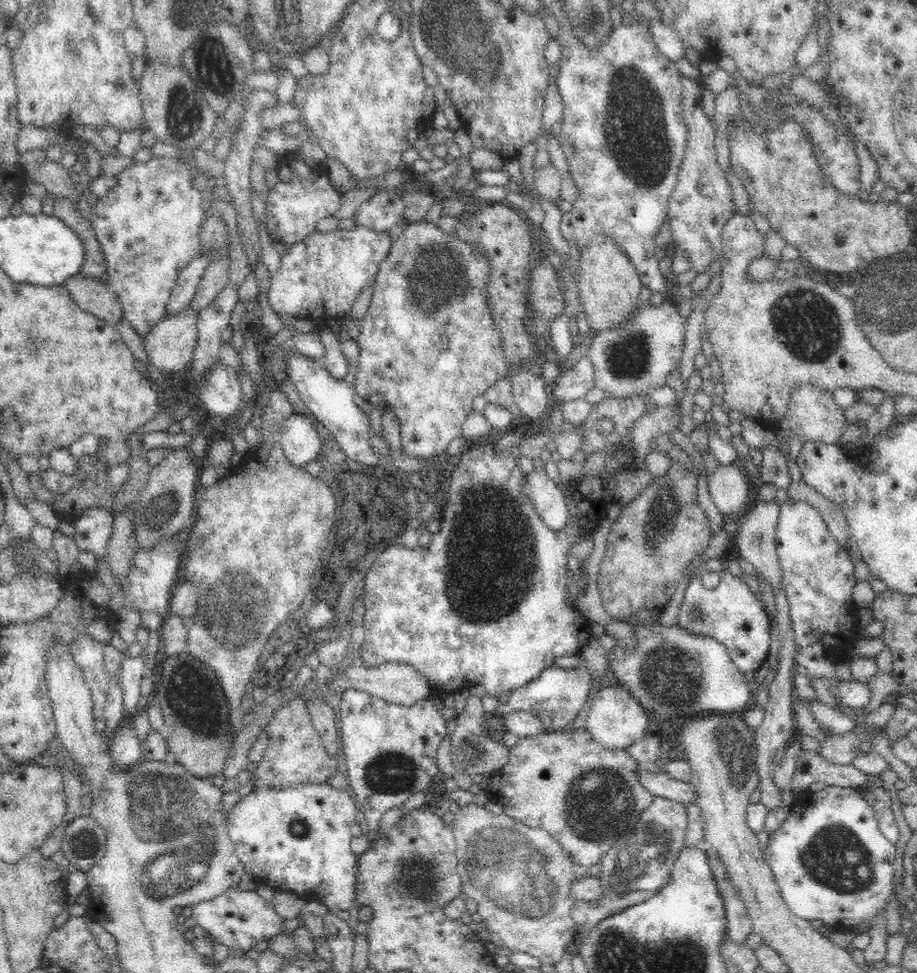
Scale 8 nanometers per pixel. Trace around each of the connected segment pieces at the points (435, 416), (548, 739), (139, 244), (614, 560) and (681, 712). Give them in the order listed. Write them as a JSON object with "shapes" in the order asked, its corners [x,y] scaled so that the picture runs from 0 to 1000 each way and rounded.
{"shapes":[[[[460,225],[443,234],[429,249],[425,261],[413,273],[412,282],[407,292],[407,303],[405,304],[403,316],[394,335],[393,345],[390,345],[390,357],[393,357],[393,378],[388,386],[388,404],[397,411],[406,408],[414,408],[417,418],[423,418],[430,422],[436,439],[435,450],[441,459],[438,467],[454,472],[467,472],[478,468],[487,467],[489,458],[499,448],[504,448],[504,438],[508,430],[517,423],[517,409],[528,406],[530,401],[534,401],[541,393],[553,390],[556,386],[556,376],[550,365],[550,348],[545,342],[545,336],[539,326],[539,318],[534,316],[531,306],[531,292],[535,287],[535,267],[527,259],[518,259],[515,251],[509,247],[504,247],[496,238],[484,238],[477,231],[477,226],[465,227]]],[[[639,749],[625,751],[624,754],[591,752],[567,760],[561,769],[555,770],[554,783],[534,795],[534,809],[528,813],[532,823],[547,828],[550,837],[559,845],[595,855],[611,867],[626,889],[640,894],[678,867],[679,862],[690,854],[696,841],[712,824],[711,816],[696,803],[695,787],[683,772],[656,769]]],[[[170,160],[169,163],[161,164],[160,168],[146,166],[142,172],[135,173],[126,181],[126,191],[118,197],[113,203],[108,203],[105,209],[105,214],[99,218],[99,231],[109,250],[109,256],[113,260],[113,272],[116,272],[116,285],[119,286],[119,295],[129,303],[134,318],[134,326],[140,329],[140,333],[152,345],[161,345],[166,341],[166,337],[178,329],[180,319],[182,317],[183,307],[185,307],[188,297],[191,295],[194,283],[203,275],[212,265],[216,264],[216,232],[220,230],[221,224],[225,222],[225,210],[220,205],[218,193],[214,193],[214,189],[209,189],[209,165],[205,168],[196,166],[196,163],[180,163],[179,160]]],[[[734,475],[724,491],[713,490],[712,496],[698,510],[679,519],[677,528],[662,549],[660,569],[653,580],[650,596],[661,631],[682,638],[698,627],[722,628],[736,610],[739,598],[750,590],[750,583],[755,577],[770,567],[774,559],[774,540],[761,517],[759,495],[755,486]]],[[[719,640],[710,645],[694,643],[692,651],[695,656],[692,669],[683,671],[683,667],[674,664],[664,677],[664,686],[670,689],[670,693],[675,699],[674,704],[696,718],[712,739],[713,732],[720,736],[718,739],[742,738],[743,740],[745,738],[746,741],[750,741],[750,738],[763,736],[764,730],[798,733],[811,732],[820,728],[815,700],[811,700],[810,693],[796,678],[792,667],[776,655],[759,654],[737,641],[733,645],[727,645]]]]}

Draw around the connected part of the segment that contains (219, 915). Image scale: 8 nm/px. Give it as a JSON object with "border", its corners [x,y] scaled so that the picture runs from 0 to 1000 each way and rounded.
{"border":[[[262,912],[250,913],[233,925],[213,929],[208,933],[208,943],[216,948],[217,954],[227,958],[231,967],[244,971],[255,980],[265,980],[284,967],[309,958],[309,943],[301,939],[296,928],[286,924],[277,915],[270,916]]]}

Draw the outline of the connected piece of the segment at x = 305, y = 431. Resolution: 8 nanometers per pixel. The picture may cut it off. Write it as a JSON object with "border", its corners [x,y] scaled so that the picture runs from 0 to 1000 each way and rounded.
{"border":[[[316,425],[306,443],[306,462],[315,477],[330,481],[347,474],[351,454],[340,433],[327,425]]]}

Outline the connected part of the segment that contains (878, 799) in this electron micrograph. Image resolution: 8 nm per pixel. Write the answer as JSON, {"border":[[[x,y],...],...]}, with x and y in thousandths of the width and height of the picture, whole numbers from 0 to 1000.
{"border":[[[947,807],[936,811],[936,814],[939,814],[939,818],[941,818],[944,825],[951,830],[953,842],[964,862],[977,868],[981,860],[981,853],[979,853],[975,843],[971,815]]]}

